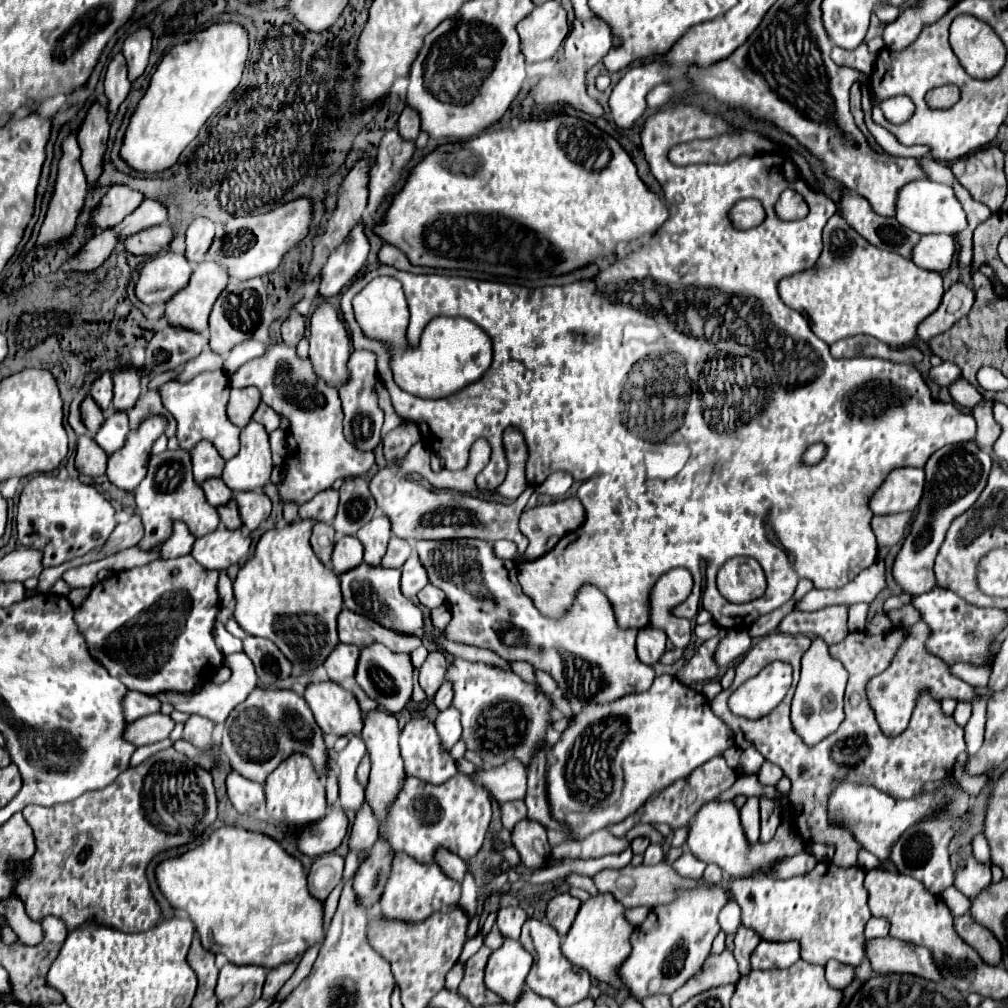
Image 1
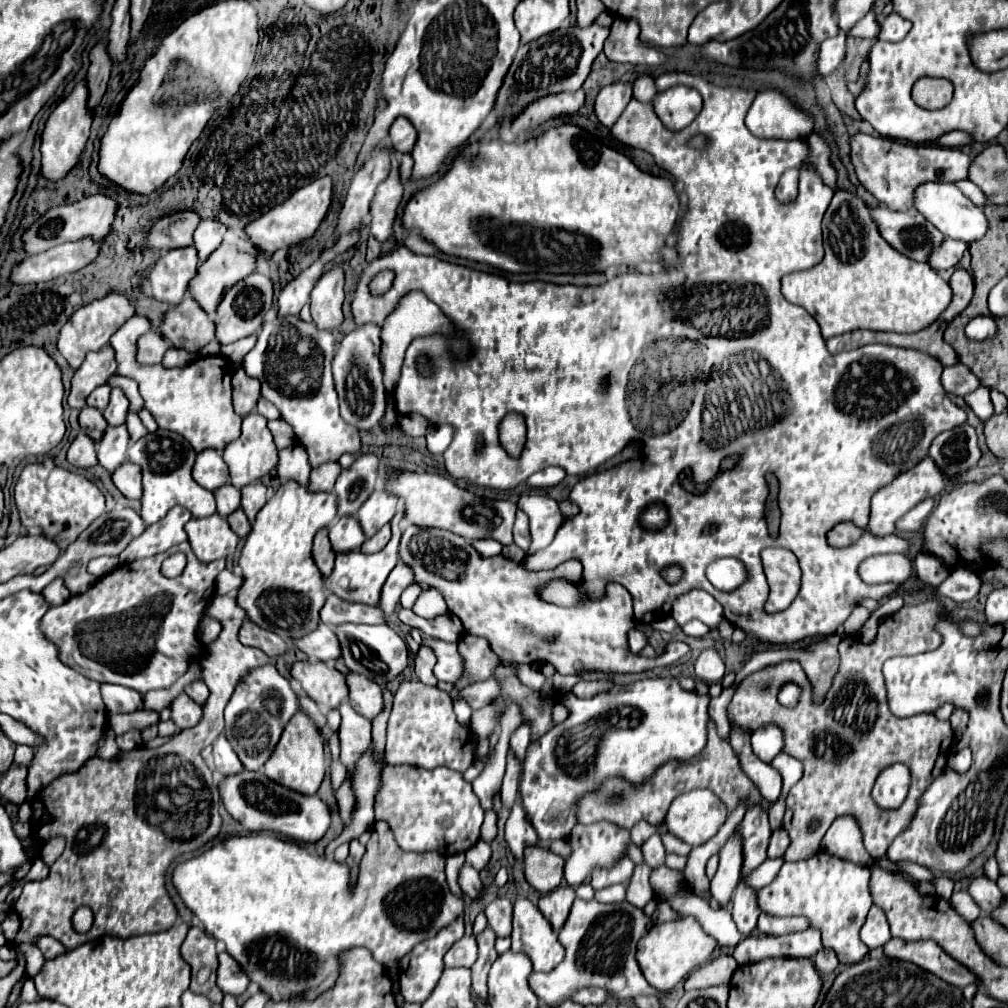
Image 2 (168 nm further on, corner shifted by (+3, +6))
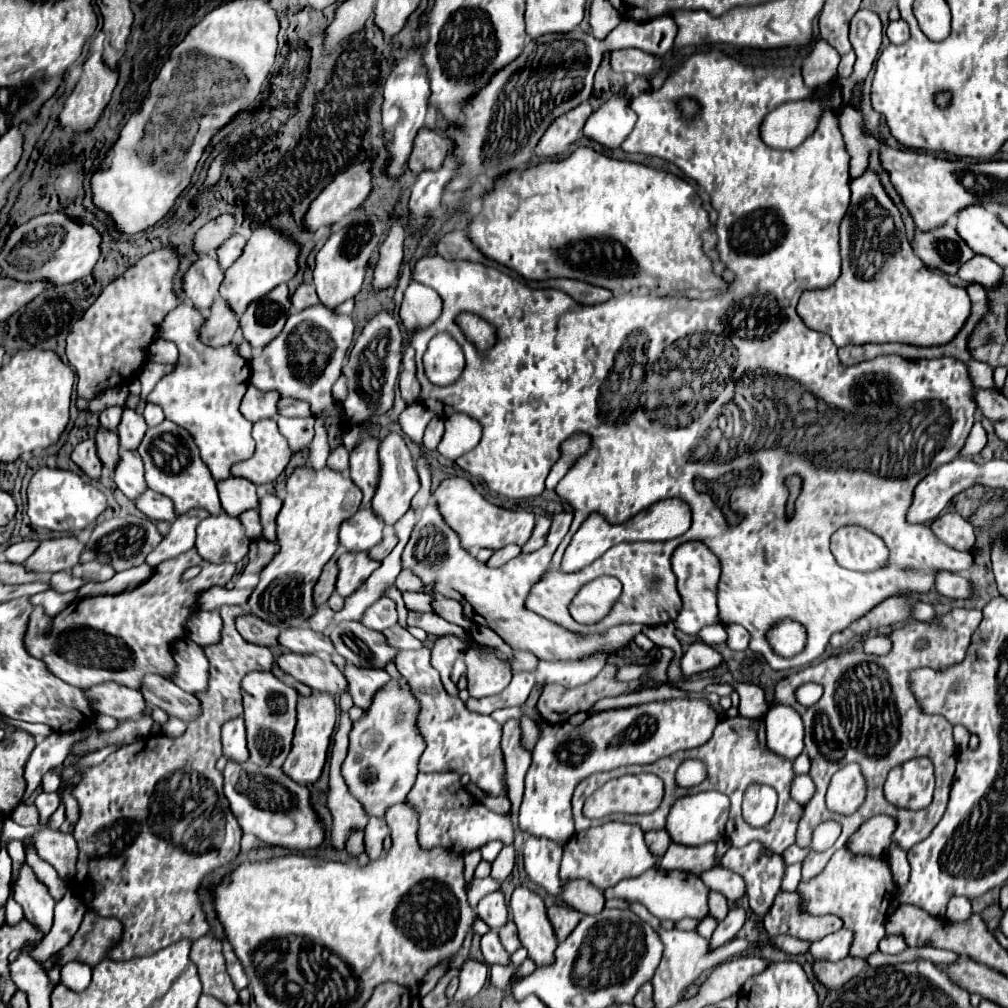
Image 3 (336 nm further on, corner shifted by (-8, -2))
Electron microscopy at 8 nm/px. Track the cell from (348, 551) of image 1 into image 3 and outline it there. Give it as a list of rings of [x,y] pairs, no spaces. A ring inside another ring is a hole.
[[[358,509],[340,527],[340,547],[346,551],[370,551],[382,541],[382,521],[372,509]]]

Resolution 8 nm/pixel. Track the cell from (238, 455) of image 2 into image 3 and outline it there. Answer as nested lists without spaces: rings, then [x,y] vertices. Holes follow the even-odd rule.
[[[264,419],[254,423],[252,437],[256,441],[256,453],[232,465],[234,477],[244,477],[254,485],[264,485],[276,481],[276,477],[288,467],[292,449],[280,435],[274,419]]]

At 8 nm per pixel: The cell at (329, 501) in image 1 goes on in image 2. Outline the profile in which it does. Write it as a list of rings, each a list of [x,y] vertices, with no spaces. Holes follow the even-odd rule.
[[[323,463],[321,467],[315,467],[309,479],[309,487],[313,487],[311,491],[331,491],[339,473],[341,473],[339,463]]]

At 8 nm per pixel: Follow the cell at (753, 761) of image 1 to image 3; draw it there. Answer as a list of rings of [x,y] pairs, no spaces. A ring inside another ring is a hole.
[[[772,707],[766,717],[768,749],[786,761],[794,761],[804,751],[804,727],[800,715],[790,707]]]

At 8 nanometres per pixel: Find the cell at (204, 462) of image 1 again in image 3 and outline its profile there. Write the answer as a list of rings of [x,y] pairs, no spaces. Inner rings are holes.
[[[228,477],[224,481],[218,481],[216,487],[218,487],[218,495],[220,495],[224,511],[232,517],[238,517],[246,509],[256,509],[258,507],[256,485],[250,483],[248,479]]]

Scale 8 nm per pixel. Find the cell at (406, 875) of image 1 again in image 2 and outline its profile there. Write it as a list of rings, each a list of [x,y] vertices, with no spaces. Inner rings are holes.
[[[375,821],[373,829],[375,835],[371,835],[367,851],[361,857],[355,885],[347,885],[351,877],[347,863],[313,855],[305,847],[275,835],[247,835],[217,841],[203,855],[179,863],[173,873],[173,885],[185,905],[201,919],[205,931],[225,943],[227,953],[271,1001],[287,1001],[289,997],[305,997],[311,1001],[321,991],[329,991],[337,981],[341,967],[339,955],[343,951],[367,947],[373,959],[387,969],[397,969],[399,961],[417,943],[437,935],[441,927],[453,923],[465,909],[463,897],[453,895],[445,881],[445,857],[435,851],[425,851],[425,855],[401,851],[385,821]]]

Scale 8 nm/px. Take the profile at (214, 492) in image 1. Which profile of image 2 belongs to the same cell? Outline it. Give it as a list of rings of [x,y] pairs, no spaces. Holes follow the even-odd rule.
[[[225,485],[217,489],[215,499],[217,499],[217,513],[221,517],[229,517],[233,511],[241,507],[241,491],[233,485]]]

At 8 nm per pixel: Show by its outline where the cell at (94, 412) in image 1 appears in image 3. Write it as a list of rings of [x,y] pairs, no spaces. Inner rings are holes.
[[[98,429],[96,433],[96,445],[98,445],[98,457],[100,461],[114,469],[116,459],[118,459],[118,435],[116,431],[108,431],[108,429]]]

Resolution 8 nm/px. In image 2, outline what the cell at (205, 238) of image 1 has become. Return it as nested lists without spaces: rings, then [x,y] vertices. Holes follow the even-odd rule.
[[[203,219],[195,231],[195,249],[199,253],[199,259],[205,261],[223,241],[227,227],[217,219]]]

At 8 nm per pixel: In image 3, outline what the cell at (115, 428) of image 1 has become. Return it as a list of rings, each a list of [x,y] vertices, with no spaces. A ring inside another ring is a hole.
[[[120,449],[118,455],[120,459],[114,469],[114,483],[128,499],[134,501],[136,495],[140,495],[140,491],[146,489],[142,459],[138,451],[128,451],[128,449]]]

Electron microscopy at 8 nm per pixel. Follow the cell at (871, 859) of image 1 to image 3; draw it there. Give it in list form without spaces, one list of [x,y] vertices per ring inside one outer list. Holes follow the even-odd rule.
[[[952,897],[948,901],[948,911],[946,911],[946,919],[948,921],[962,921],[966,917],[970,917],[972,909],[970,909],[970,901],[964,897]]]

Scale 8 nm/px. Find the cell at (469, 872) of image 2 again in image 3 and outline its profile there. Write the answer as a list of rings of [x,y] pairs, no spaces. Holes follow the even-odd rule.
[[[494,891],[482,897],[476,911],[478,911],[478,917],[484,923],[488,923],[492,929],[500,929],[508,919],[508,907],[502,891]]]

